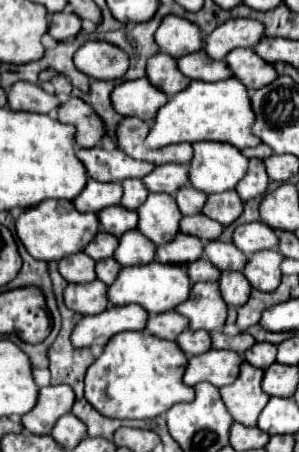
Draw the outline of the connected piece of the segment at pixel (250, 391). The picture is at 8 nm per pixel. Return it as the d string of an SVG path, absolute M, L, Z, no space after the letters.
M242 362L236 382L220 388L220 396L234 422L240 422L244 426L256 426L258 414L270 398L260 388L262 376L264 372L260 368Z

